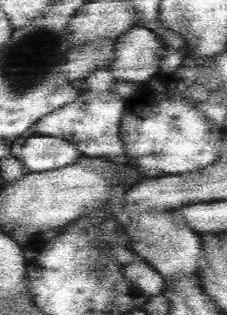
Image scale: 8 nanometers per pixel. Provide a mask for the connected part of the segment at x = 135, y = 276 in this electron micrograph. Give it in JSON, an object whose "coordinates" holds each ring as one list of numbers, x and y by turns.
{"coordinates":[[145,260,123,266,122,274,131,289,136,287,143,295,155,296,164,292,164,277]]}

